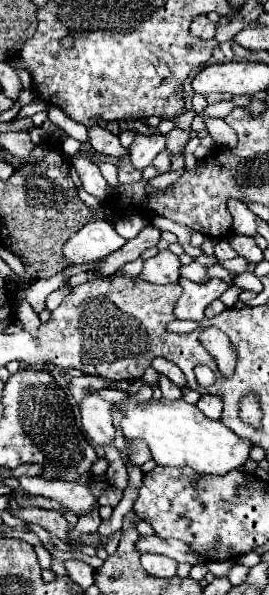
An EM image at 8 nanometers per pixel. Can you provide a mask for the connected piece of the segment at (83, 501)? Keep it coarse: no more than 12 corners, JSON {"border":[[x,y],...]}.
{"border":[[20,477],[20,489],[56,499],[82,515],[94,495],[86,483]]}

